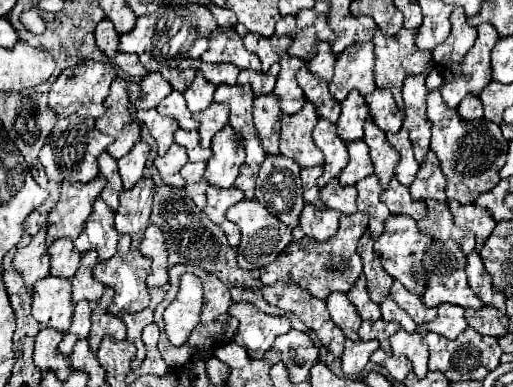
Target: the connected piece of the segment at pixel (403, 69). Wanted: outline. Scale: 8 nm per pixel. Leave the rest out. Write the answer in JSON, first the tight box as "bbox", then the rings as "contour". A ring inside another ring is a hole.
{"bbox":[372,28,432,90],"contour":[[[376,28],[372,42],[374,42],[374,80],[378,88],[398,88],[400,90],[406,76],[420,74],[424,66],[432,60],[432,54],[428,50],[420,50],[416,46],[416,36],[418,36],[418,30],[402,28],[394,36],[386,36],[382,34],[380,28]]]}

